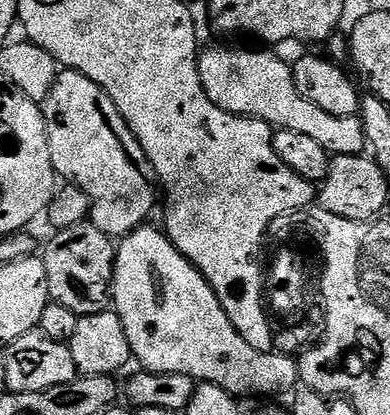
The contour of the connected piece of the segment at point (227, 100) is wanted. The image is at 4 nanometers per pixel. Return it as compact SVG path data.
M211 47L199 57L201 85L213 101L225 113L244 115L247 119L260 119L280 131L305 133L313 137L327 150L327 154L362 155L367 147L367 138L363 128L363 120L359 115L353 117L333 117L333 113L325 113L325 109L317 109L313 101L305 101L301 93L297 93L297 85L293 81L291 63L281 56L274 55L274 50L250 51L247 47Z

